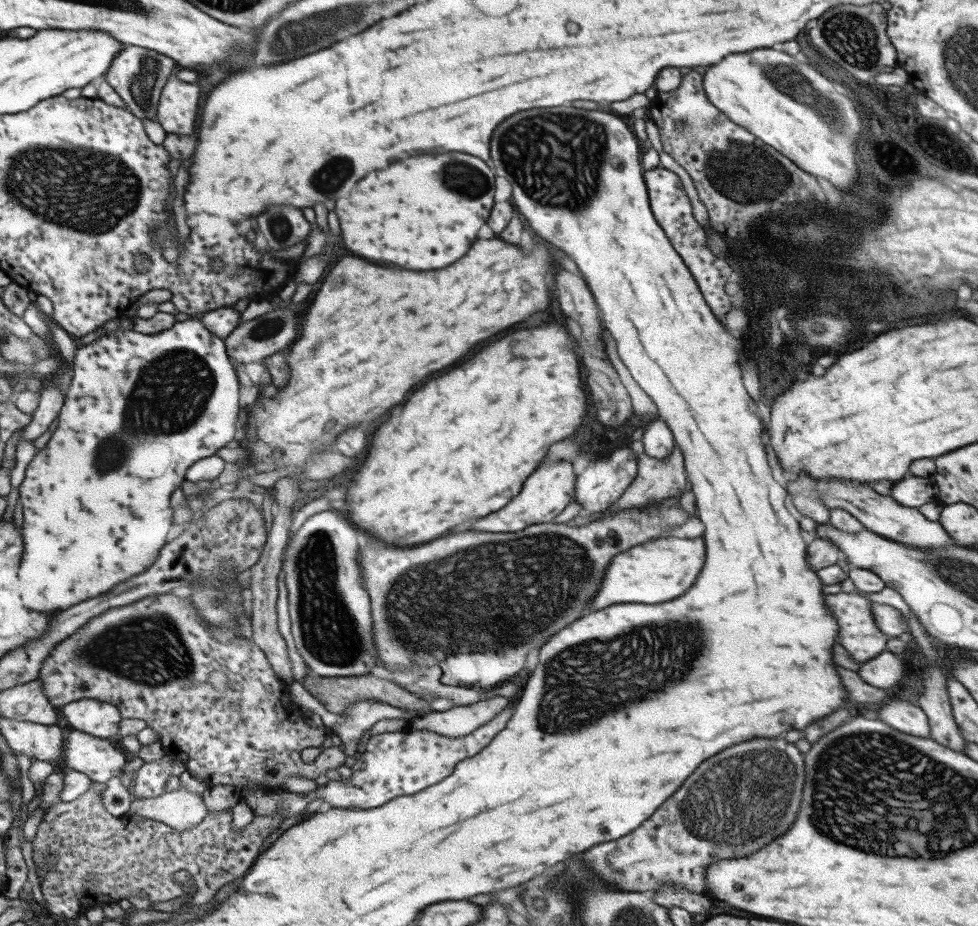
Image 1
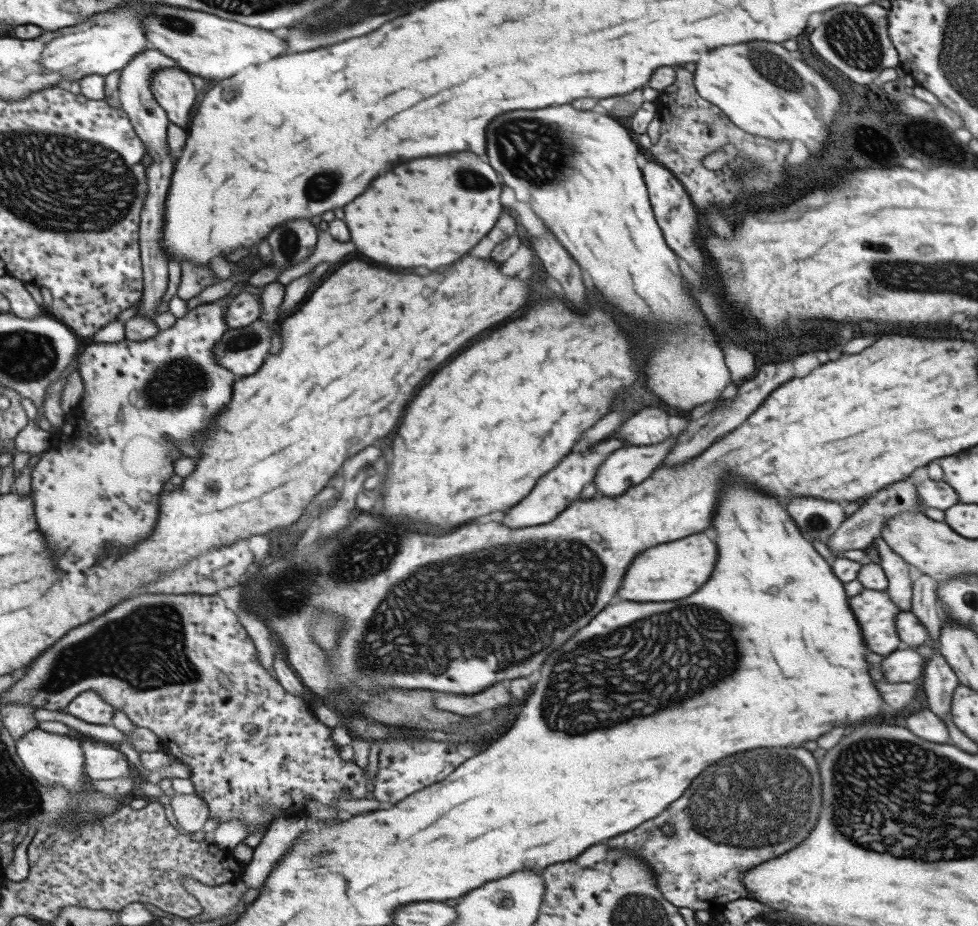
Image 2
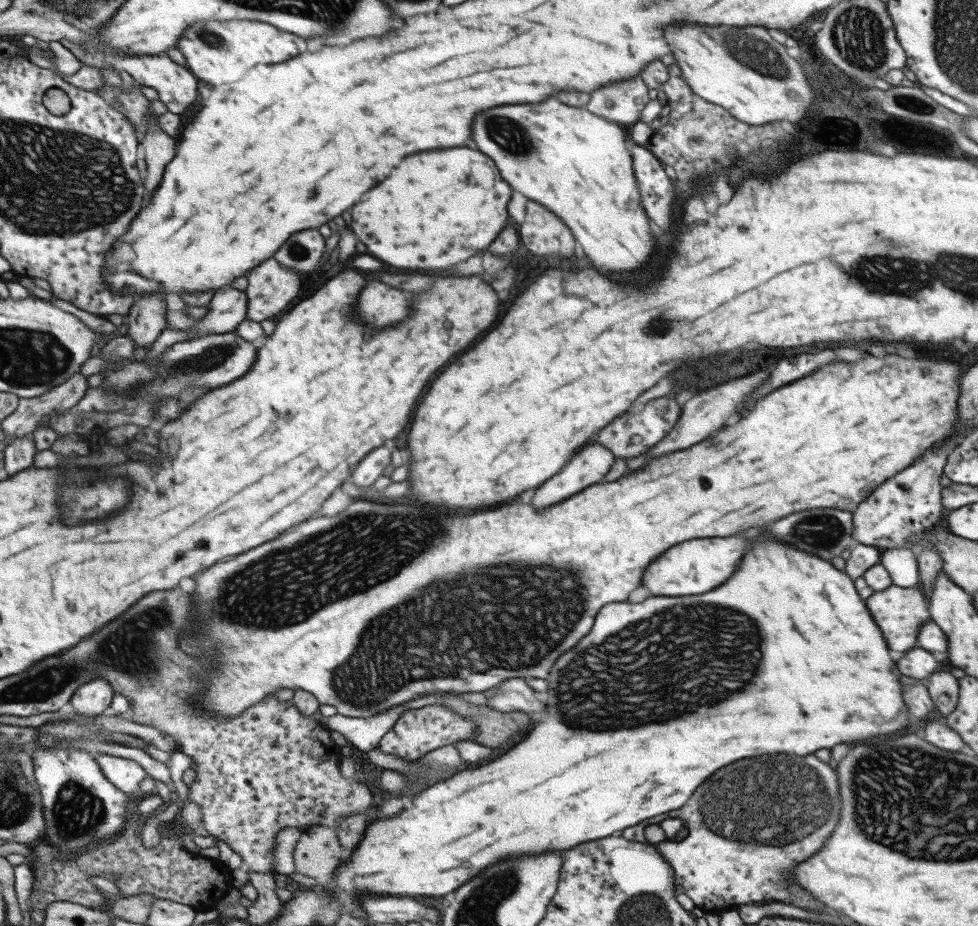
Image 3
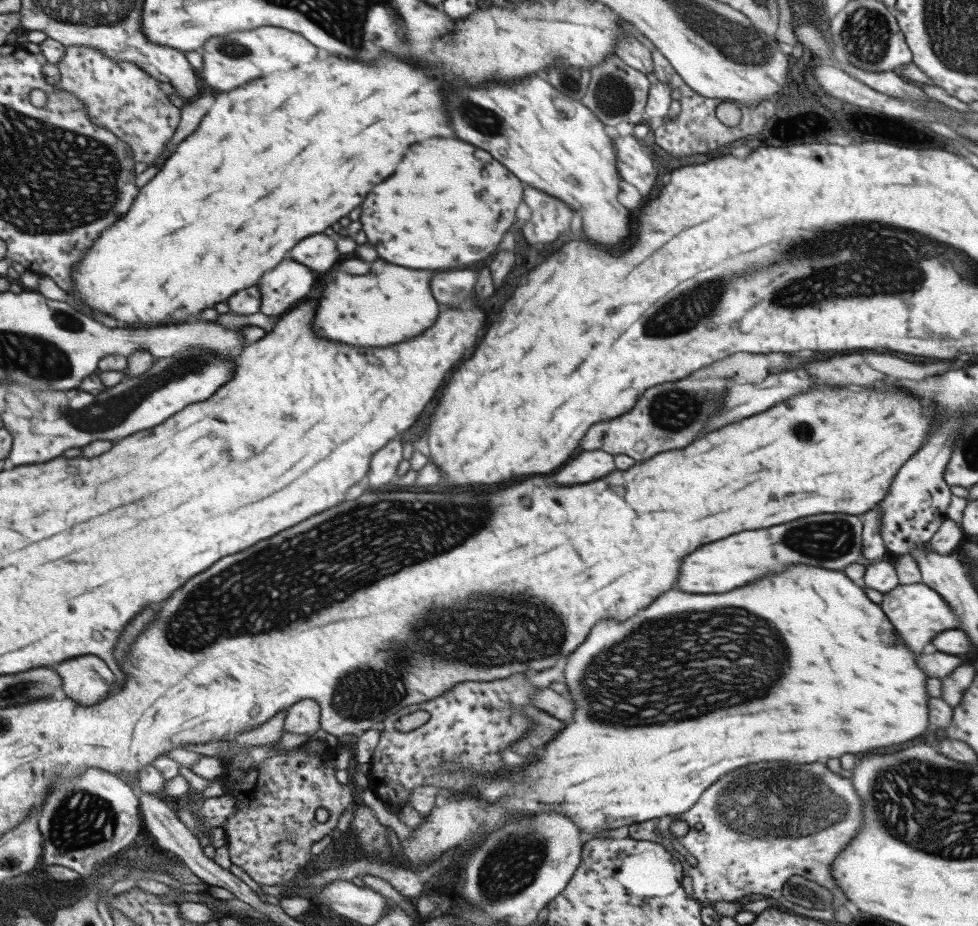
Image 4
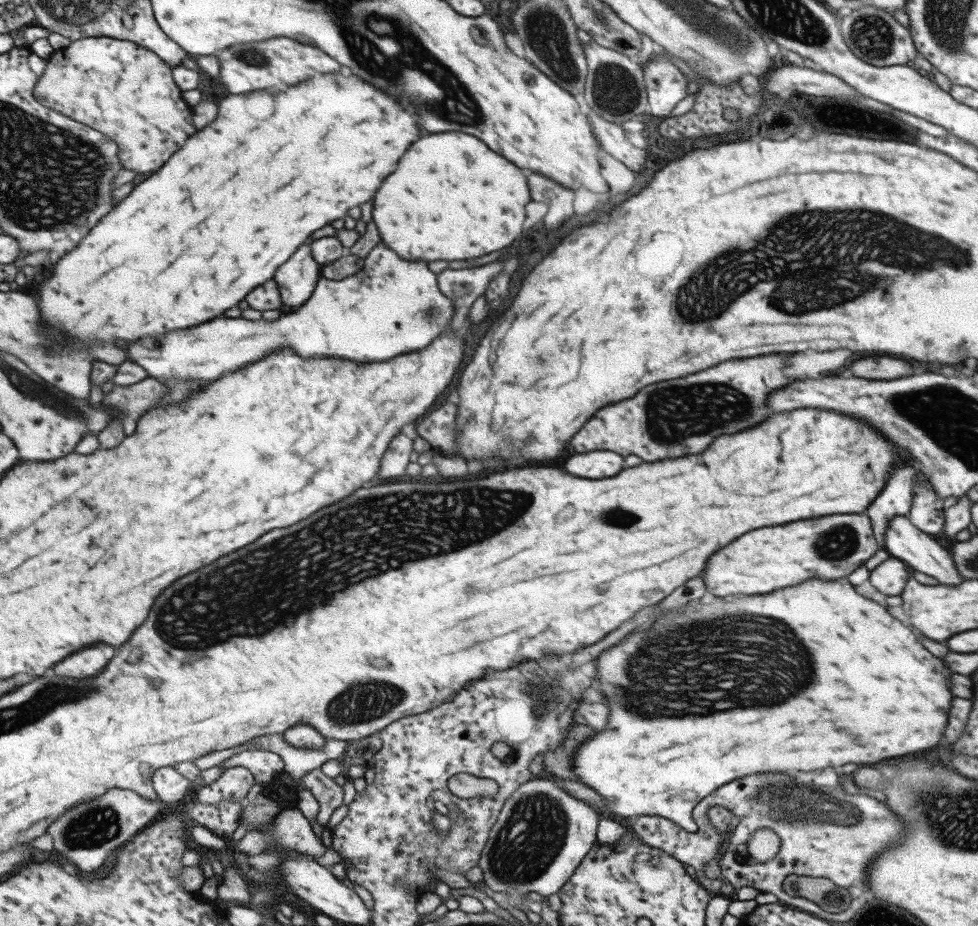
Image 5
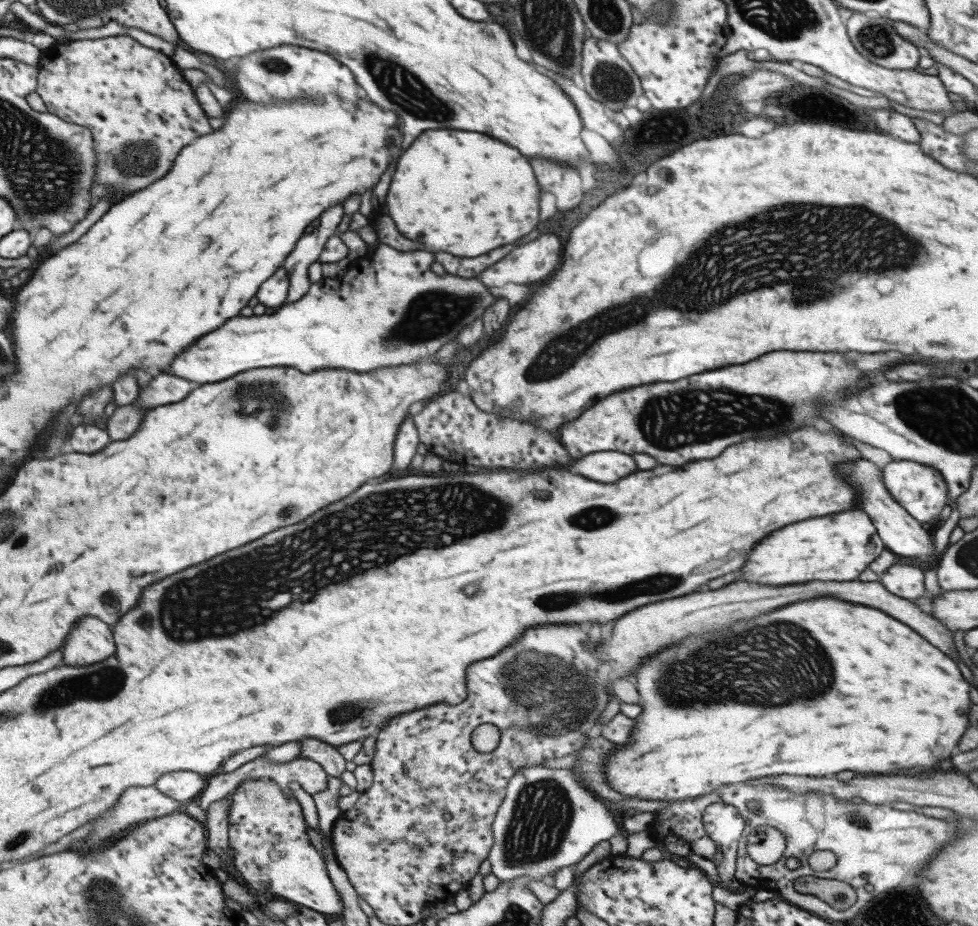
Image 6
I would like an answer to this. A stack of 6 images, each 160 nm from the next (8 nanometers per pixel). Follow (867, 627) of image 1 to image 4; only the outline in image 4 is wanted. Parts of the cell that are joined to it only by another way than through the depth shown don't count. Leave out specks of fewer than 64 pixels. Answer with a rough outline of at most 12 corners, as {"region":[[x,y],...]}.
{"region":[[920,582],[882,593],[878,605],[911,652],[956,614]]}

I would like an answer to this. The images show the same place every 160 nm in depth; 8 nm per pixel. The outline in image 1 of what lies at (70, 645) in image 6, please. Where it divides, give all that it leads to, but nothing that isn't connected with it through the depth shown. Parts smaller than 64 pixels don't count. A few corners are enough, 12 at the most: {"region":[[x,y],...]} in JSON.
{"region":[[81,699],[62,712],[73,729],[117,743],[116,705]]}

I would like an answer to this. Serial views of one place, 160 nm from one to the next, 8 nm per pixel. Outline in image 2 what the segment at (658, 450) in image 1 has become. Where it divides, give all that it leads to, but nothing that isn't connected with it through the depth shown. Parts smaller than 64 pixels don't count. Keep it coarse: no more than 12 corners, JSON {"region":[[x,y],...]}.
{"region":[[645,408],[620,424],[617,438],[632,446],[663,443],[667,414]]}

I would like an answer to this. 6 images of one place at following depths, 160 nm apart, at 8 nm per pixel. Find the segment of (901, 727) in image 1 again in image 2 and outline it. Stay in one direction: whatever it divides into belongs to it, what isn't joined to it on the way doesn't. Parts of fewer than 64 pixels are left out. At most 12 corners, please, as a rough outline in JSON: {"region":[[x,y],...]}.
{"region":[[930,710],[905,717],[905,728],[927,742],[950,743]]}

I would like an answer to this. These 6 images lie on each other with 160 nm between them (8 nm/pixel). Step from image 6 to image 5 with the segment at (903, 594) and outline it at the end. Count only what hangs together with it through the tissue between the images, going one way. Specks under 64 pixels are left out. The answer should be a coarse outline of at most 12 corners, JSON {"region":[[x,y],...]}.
{"region":[[889,556],[869,573],[877,592],[899,594],[911,572]]}

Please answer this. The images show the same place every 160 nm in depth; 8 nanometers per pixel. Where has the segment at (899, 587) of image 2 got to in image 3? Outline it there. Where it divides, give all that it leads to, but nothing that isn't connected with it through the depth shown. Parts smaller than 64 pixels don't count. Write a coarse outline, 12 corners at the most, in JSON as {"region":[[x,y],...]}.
{"region":[[880,550],[893,586],[918,585],[916,553]]}

